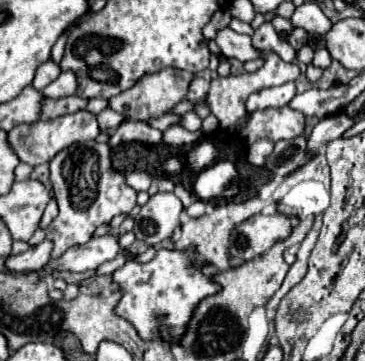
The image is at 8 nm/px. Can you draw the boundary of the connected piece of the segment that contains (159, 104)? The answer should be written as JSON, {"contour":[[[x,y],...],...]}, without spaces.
{"contour":[[[166,68],[158,74],[150,74],[150,76],[144,76],[136,86],[132,86],[130,90],[114,96],[108,100],[110,108],[120,112],[122,116],[126,116],[128,120],[150,120],[150,118],[158,118],[158,116],[164,116],[166,112],[170,112],[180,100],[186,98],[188,94],[188,86],[192,82],[194,74],[192,72],[186,72],[186,70],[178,70],[178,68]]]}

